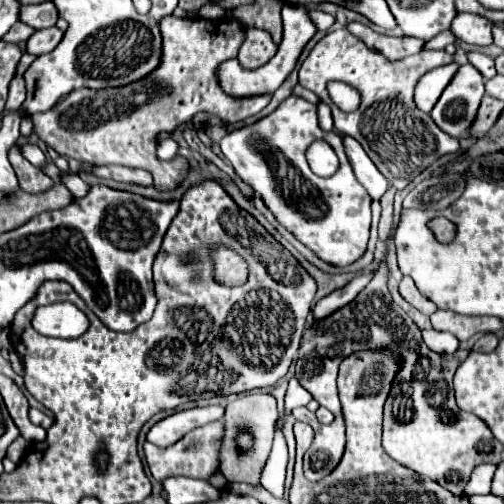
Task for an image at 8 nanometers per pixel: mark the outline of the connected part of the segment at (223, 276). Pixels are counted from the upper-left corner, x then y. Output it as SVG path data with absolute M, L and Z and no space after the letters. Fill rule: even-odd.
M221 247L213 255L213 263L215 263L215 275L227 285L239 285L247 277L247 263L231 249Z

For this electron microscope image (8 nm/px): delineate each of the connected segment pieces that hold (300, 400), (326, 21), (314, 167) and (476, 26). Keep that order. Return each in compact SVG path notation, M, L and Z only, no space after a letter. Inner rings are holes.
M293 377L289 379L289 387L287 387L287 393L285 393L285 409L295 409L295 407L301 407L301 405L307 405L311 401L311 393L307 389L301 387L301 383Z
M310 10L308 14L318 30L326 31L335 22L335 18L328 13Z
M315 141L307 149L307 161L311 171L319 177L329 177L339 169L339 159L331 149L331 145L327 145L325 141Z
M459 13L459 15L453 19L451 33L453 33L455 39L461 41L461 43L479 45L479 47L489 47L489 45L493 43L491 27L493 27L493 23L487 21L487 19L483 19L483 17L479 17L479 15Z

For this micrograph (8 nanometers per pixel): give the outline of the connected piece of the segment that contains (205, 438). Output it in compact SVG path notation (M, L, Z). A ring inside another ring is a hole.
M213 421L209 425L189 431L185 437L181 437L181 441L169 445L169 447L157 447L157 445L145 443L143 451L145 451L145 461L149 465L149 471L153 473L153 477L157 481L163 481L165 477L171 477L171 475L207 479L219 467L217 449L219 449L221 435L223 435L223 421Z

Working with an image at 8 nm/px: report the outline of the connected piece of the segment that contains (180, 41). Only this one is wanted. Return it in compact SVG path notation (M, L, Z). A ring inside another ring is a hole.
M171 15L161 19L161 33L163 57L157 71L133 85L99 91L83 87L69 93L53 109L29 115L35 135L63 157L89 161L93 165L117 163L141 167L151 171L159 189L173 189L183 179L187 161L175 157L161 163L157 159L155 149L159 131L173 131L197 111L207 111L229 123L237 123L259 113L271 97L257 95L233 99L225 95L217 83L217 65L237 57L243 41L243 25L235 19L177 19Z

